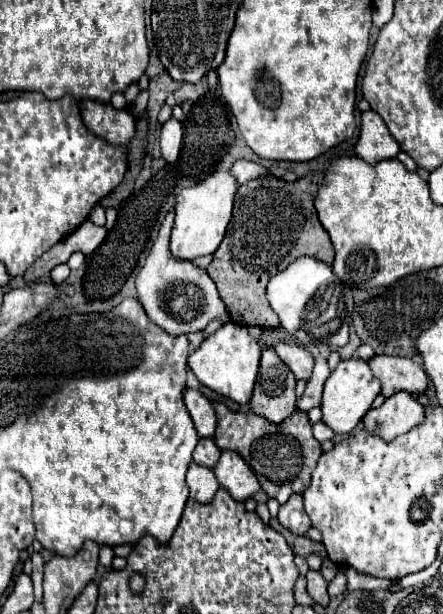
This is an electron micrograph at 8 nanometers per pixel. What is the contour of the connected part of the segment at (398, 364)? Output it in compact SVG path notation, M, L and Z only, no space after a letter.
M373 356L367 360L373 376L381 382L381 394L385 398L393 396L399 390L419 394L427 390L427 374L423 366L411 358L401 356Z

